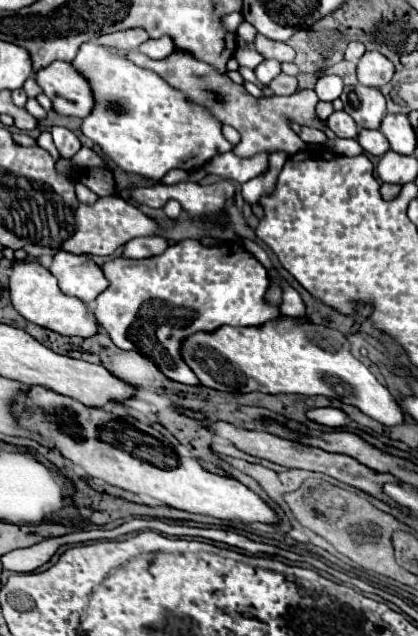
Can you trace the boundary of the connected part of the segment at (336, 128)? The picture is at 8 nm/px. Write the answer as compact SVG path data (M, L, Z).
M333 111L331 117L327 119L327 125L337 137L351 137L351 139L355 139L357 133L359 133L357 125L353 123L353 119L345 111Z

